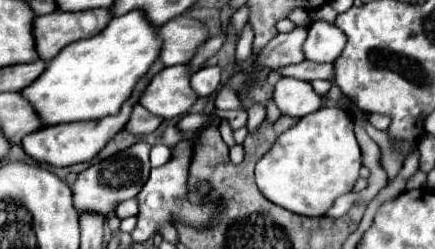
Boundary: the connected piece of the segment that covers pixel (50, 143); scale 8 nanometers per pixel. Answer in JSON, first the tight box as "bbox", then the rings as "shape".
{"bbox":[21,87,145,167],"shape":[[[145,87],[141,89],[135,89],[131,93],[131,99],[127,99],[127,103],[123,103],[119,115],[115,117],[105,117],[105,119],[99,119],[99,121],[79,121],[79,123],[65,123],[65,125],[49,125],[45,129],[39,129],[27,137],[23,137],[21,141],[21,147],[23,151],[33,157],[35,161],[39,163],[47,163],[47,165],[53,165],[53,167],[67,167],[67,165],[75,165],[75,163],[83,163],[83,161],[89,161],[93,159],[101,149],[103,145],[129,121],[129,115],[131,115],[131,107],[137,103],[137,97],[139,93],[143,91]]]}

